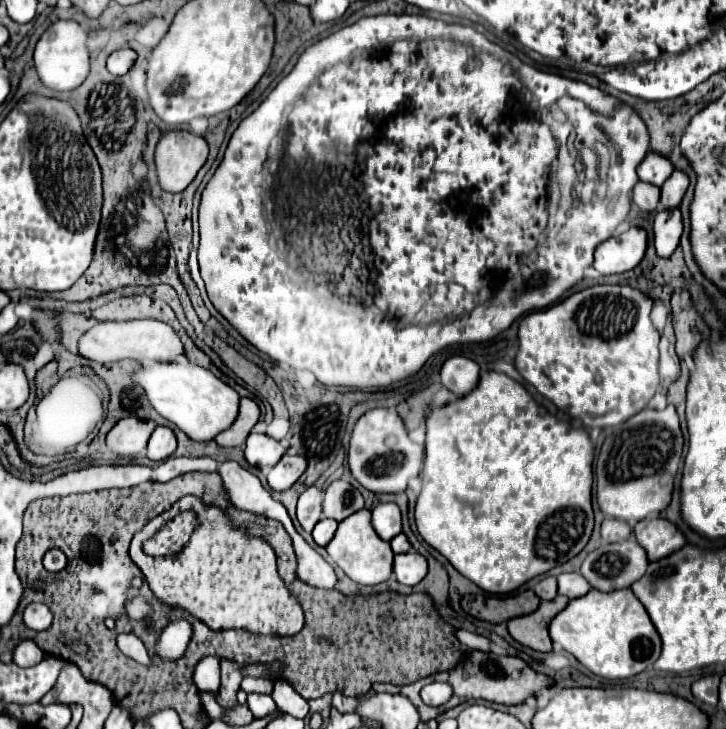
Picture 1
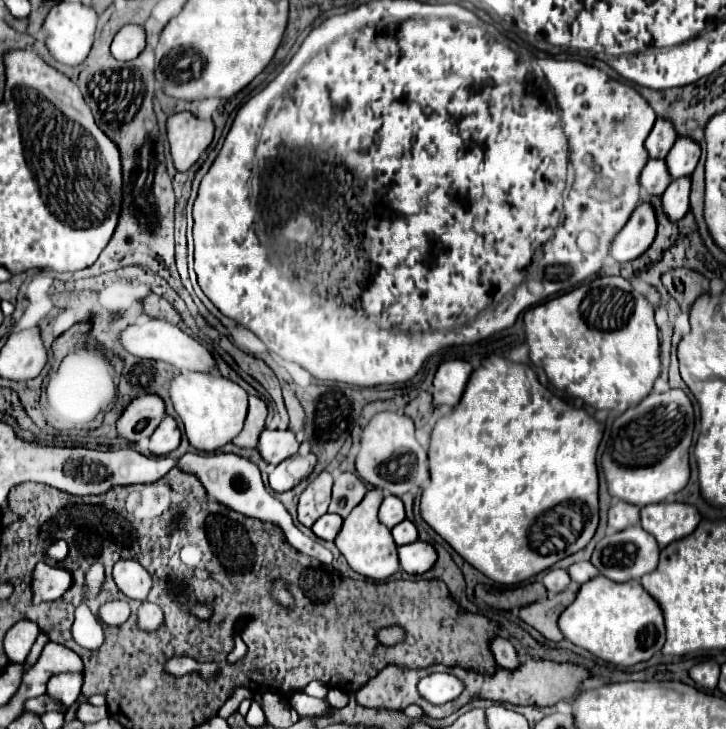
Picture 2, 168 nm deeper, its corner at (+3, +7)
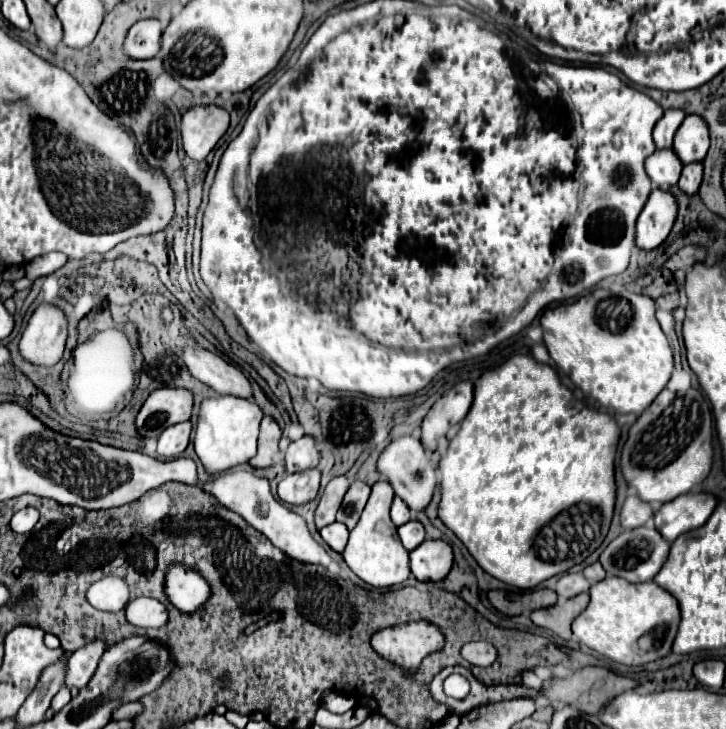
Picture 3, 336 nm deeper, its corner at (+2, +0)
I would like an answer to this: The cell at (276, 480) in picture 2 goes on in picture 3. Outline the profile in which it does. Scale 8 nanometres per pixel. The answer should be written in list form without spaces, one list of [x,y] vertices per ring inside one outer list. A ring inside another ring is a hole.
[[[312,468],[306,472],[298,474],[288,474],[280,484],[278,484],[278,496],[280,500],[288,504],[308,504],[310,500],[316,498],[320,488],[320,470]]]

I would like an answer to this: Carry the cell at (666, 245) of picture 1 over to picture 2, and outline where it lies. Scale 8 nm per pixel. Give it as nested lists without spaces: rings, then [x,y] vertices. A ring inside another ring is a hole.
[[[681,177],[671,181],[669,189],[663,193],[661,197],[663,213],[671,223],[677,223],[689,211],[689,187],[691,187],[691,179]]]

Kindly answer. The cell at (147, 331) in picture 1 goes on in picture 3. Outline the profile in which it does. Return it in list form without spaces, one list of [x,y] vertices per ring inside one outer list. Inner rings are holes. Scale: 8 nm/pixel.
[[[186,348],[182,352],[182,360],[186,362],[194,378],[202,380],[218,394],[230,394],[230,396],[254,400],[252,384],[248,376],[238,366],[226,362],[218,354],[212,354],[204,348]]]

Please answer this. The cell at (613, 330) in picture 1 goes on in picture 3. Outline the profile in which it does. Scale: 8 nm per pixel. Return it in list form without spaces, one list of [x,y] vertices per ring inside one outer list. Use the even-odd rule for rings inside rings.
[[[598,288],[574,304],[546,310],[540,322],[556,368],[566,372],[584,396],[614,414],[642,414],[672,376],[672,348],[656,320],[654,300],[644,294],[620,290],[616,296]]]

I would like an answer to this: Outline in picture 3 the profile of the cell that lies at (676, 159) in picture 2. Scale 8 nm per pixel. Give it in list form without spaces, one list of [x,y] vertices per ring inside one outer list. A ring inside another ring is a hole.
[[[686,116],[674,136],[674,150],[682,164],[704,160],[708,144],[710,136],[702,116]]]

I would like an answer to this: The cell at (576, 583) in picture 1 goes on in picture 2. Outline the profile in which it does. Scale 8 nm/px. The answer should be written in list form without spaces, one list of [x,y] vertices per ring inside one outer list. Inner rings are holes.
[[[589,561],[573,563],[567,571],[569,571],[569,577],[571,577],[575,583],[579,583],[579,585],[583,585],[583,583],[587,583],[589,579],[593,579],[593,577],[599,575],[599,571],[597,571]]]

